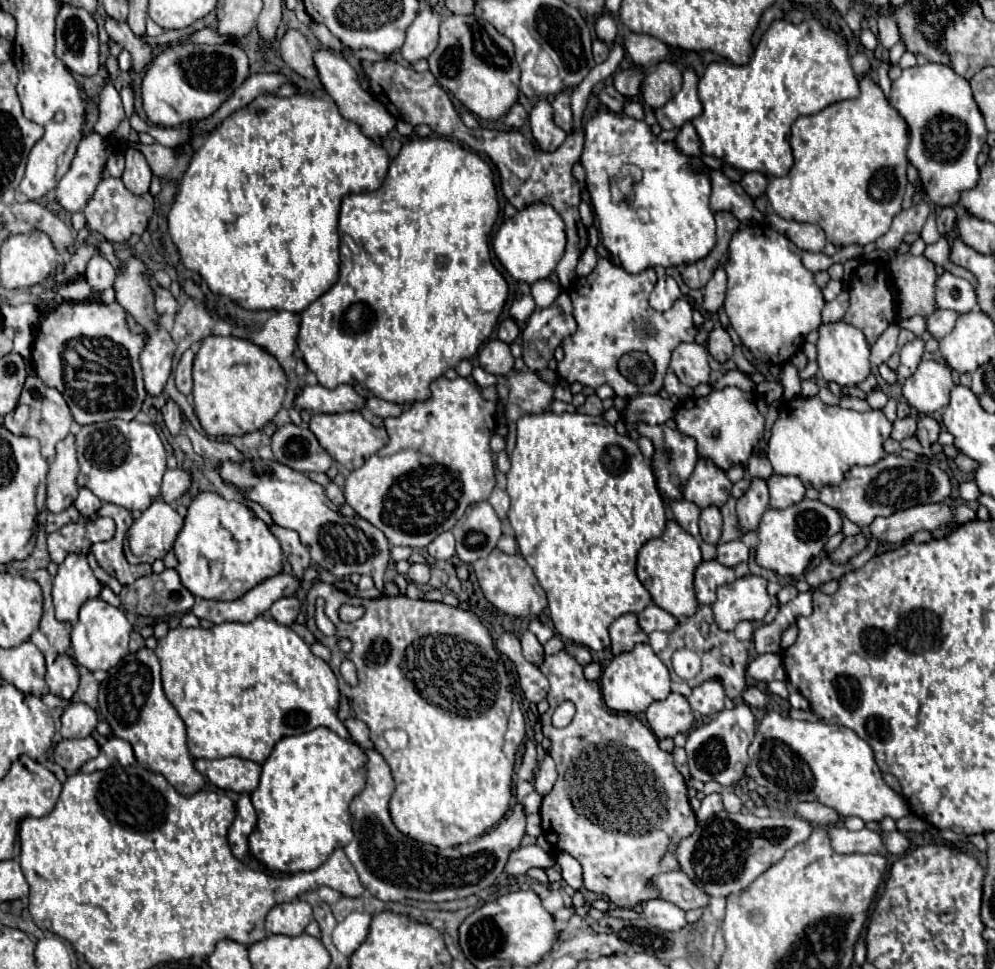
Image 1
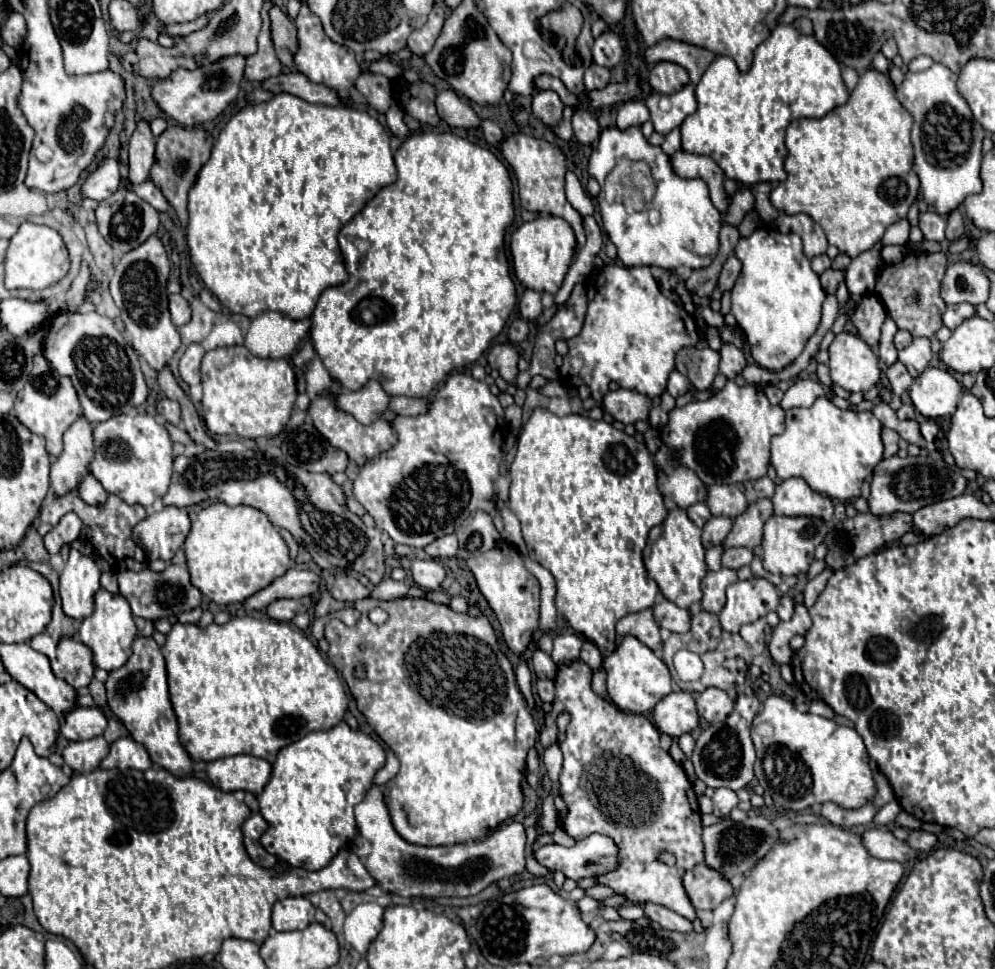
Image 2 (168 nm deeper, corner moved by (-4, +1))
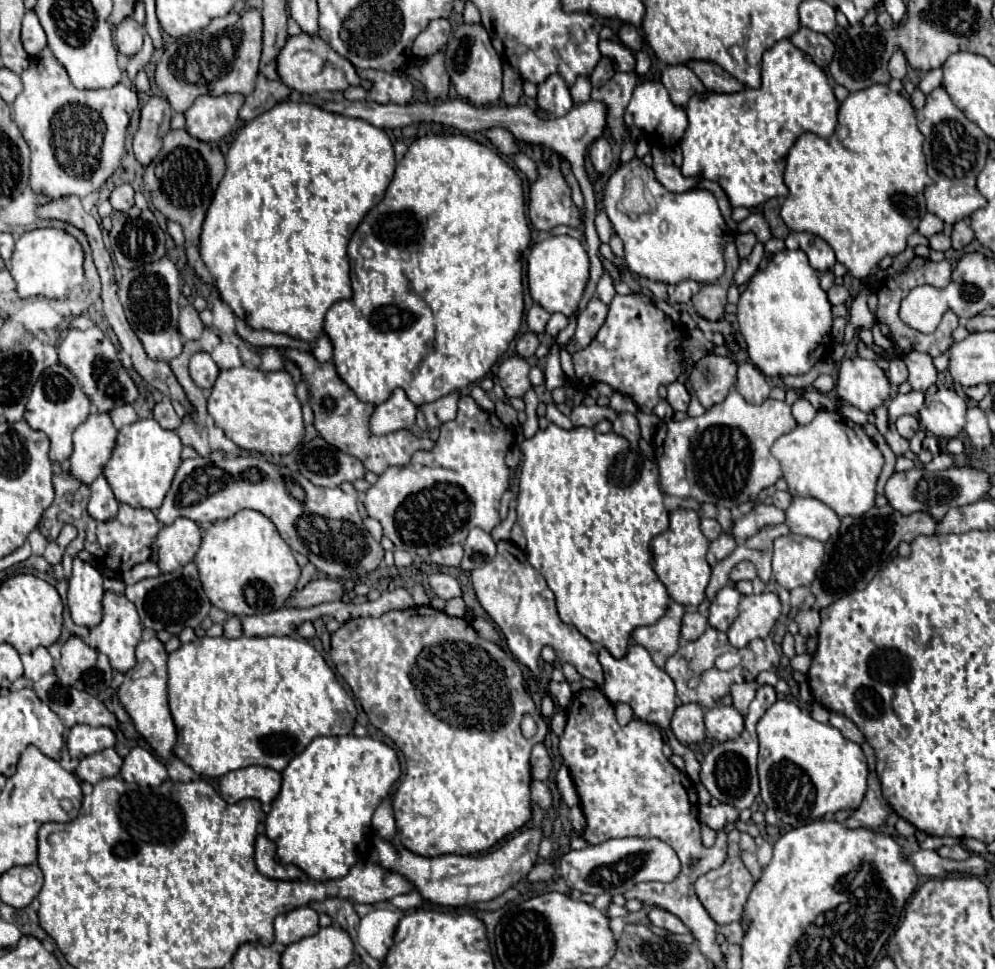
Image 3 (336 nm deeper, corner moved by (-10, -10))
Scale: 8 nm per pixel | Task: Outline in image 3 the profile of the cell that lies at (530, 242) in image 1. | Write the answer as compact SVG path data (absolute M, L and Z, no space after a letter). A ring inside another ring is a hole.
M553 235L537 243L527 257L527 281L531 297L543 309L573 317L589 281L589 257L583 243L569 235Z

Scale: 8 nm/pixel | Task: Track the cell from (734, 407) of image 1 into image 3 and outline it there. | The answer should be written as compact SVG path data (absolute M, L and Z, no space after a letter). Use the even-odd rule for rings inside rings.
M735 389L719 405L703 415L663 422L653 443L661 471L661 489L679 499L693 498L699 503L715 503L727 509L755 499L763 489L775 485L781 477L781 465L771 455L773 441L797 427L791 407L785 401L767 399L761 405L749 405Z

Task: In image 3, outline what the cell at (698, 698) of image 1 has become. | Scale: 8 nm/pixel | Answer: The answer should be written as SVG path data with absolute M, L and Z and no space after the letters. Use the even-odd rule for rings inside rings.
M717 705L705 713L705 727L717 741L731 741L743 733L743 715L735 707Z

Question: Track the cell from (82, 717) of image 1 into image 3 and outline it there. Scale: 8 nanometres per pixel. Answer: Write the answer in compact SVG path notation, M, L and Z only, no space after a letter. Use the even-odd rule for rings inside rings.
M75 725L67 737L67 749L73 759L83 759L93 753L99 753L107 747L113 747L117 741L115 733L107 727Z

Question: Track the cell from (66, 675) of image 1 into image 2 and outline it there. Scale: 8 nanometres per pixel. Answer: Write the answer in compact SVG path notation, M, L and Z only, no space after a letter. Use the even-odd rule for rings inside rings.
M63 638L57 644L57 662L63 666L59 678L63 678L75 690L89 686L93 678L91 650L77 638Z

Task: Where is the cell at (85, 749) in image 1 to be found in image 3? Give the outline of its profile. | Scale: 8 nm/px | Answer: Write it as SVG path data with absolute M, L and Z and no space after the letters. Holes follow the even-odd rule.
M103 749L91 757L81 759L75 775L81 781L95 785L97 781L101 781L105 777L115 777L119 773L121 765L123 765L123 759L119 757L119 753L115 749Z

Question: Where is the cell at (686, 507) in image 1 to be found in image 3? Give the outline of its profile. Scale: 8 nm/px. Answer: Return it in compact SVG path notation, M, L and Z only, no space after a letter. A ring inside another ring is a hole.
M701 519L701 531L709 541L715 541L723 533L721 525L715 519Z

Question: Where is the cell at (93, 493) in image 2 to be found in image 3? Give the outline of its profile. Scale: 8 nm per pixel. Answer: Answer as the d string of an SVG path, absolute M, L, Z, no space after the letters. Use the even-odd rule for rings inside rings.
M99 475L91 483L91 499L89 499L89 515L95 521L109 521L115 519L119 509L119 501L115 499L105 475Z

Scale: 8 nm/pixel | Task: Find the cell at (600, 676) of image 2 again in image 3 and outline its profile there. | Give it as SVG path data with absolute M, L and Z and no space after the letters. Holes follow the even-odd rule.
M619 703L619 705L615 705L615 715L621 725L627 725L633 719L633 709L627 703Z

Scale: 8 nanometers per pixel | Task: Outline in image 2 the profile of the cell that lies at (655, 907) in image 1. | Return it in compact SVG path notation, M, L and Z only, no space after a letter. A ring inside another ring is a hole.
M645 904L645 916L651 918L653 922L661 924L665 930L677 930L677 932L691 932L693 926L687 918L683 918L681 914L665 908L665 906L659 906L659 904Z

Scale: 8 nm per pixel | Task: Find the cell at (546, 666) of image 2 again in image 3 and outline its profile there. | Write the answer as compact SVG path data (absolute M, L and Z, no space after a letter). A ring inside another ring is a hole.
M551 681L551 683L549 683L549 693L551 693L551 697L555 699L555 703L557 703L561 709L567 709L567 707L571 705L573 691L571 691L571 687L569 687L567 681L563 681L563 683Z

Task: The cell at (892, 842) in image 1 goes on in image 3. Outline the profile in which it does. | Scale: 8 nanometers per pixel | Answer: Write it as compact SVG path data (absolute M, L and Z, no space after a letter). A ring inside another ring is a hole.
M955 845L955 847L941 847L937 849L937 853L941 857L947 857L947 859L955 859L955 861L963 861L963 859L969 859L971 857L971 851L965 849L963 845Z

